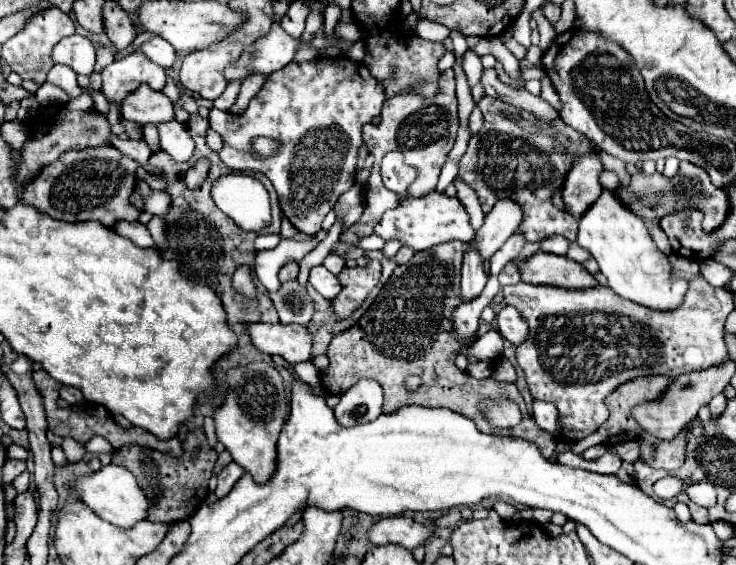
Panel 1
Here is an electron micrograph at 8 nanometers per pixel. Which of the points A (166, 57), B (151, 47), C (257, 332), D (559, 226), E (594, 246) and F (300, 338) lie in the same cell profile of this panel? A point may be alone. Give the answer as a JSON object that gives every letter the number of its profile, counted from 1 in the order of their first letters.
{"A":1,"B":1,"C":2,"D":3,"E":4,"F":2}

